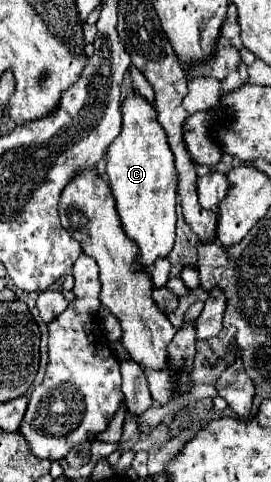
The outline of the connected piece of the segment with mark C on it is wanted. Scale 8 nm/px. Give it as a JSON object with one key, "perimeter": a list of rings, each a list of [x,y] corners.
{"perimeter":[[[132,91],[124,103],[122,103],[122,133],[118,135],[118,139],[112,141],[112,145],[108,147],[108,165],[106,165],[106,175],[110,179],[110,187],[116,199],[116,209],[122,221],[122,227],[126,231],[126,235],[136,241],[140,255],[138,255],[138,263],[142,265],[152,265],[158,257],[166,257],[174,245],[174,229],[176,229],[176,167],[174,167],[174,155],[170,151],[170,145],[166,141],[166,133],[162,129],[162,125],[156,121],[158,111],[154,109],[154,105],[150,101],[146,101],[146,97],[142,97],[140,93]]]}

